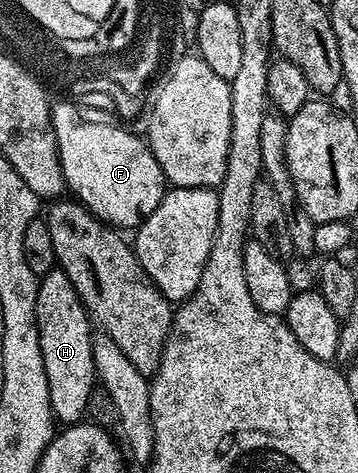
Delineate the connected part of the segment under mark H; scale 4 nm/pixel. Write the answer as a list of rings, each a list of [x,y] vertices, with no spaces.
[[[54,266],[47,275],[40,277],[37,286],[37,333],[39,350],[43,354],[43,370],[47,374],[49,401],[54,417],[62,425],[76,424],[86,419],[89,399],[93,396],[93,384],[97,375],[92,357],[94,331],[91,317],[81,305],[71,278]]]

